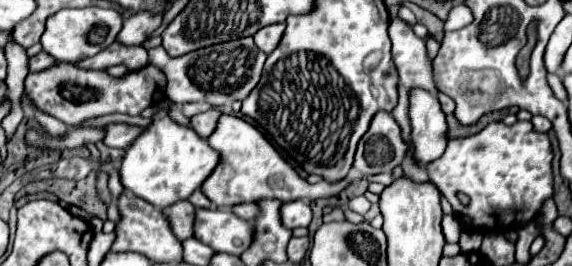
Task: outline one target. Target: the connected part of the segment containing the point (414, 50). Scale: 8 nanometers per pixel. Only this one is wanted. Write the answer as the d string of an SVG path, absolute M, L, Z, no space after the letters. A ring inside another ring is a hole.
M393 19L389 25L389 37L393 43L393 61L399 75L399 101L391 111L397 123L409 123L407 115L407 93L413 87L427 89L429 93L437 93L433 79L433 61L427 55L425 41L419 39L413 29L401 21Z

